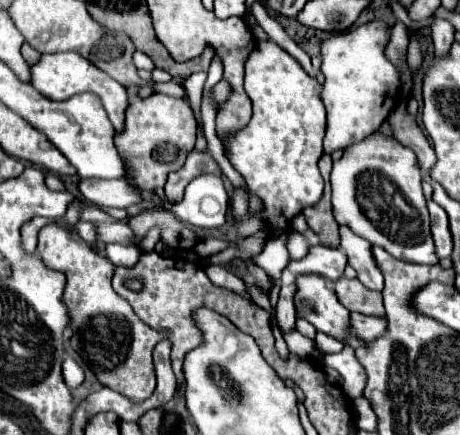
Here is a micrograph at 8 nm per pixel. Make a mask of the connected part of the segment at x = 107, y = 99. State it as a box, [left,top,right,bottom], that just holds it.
[31,52,127,132]

